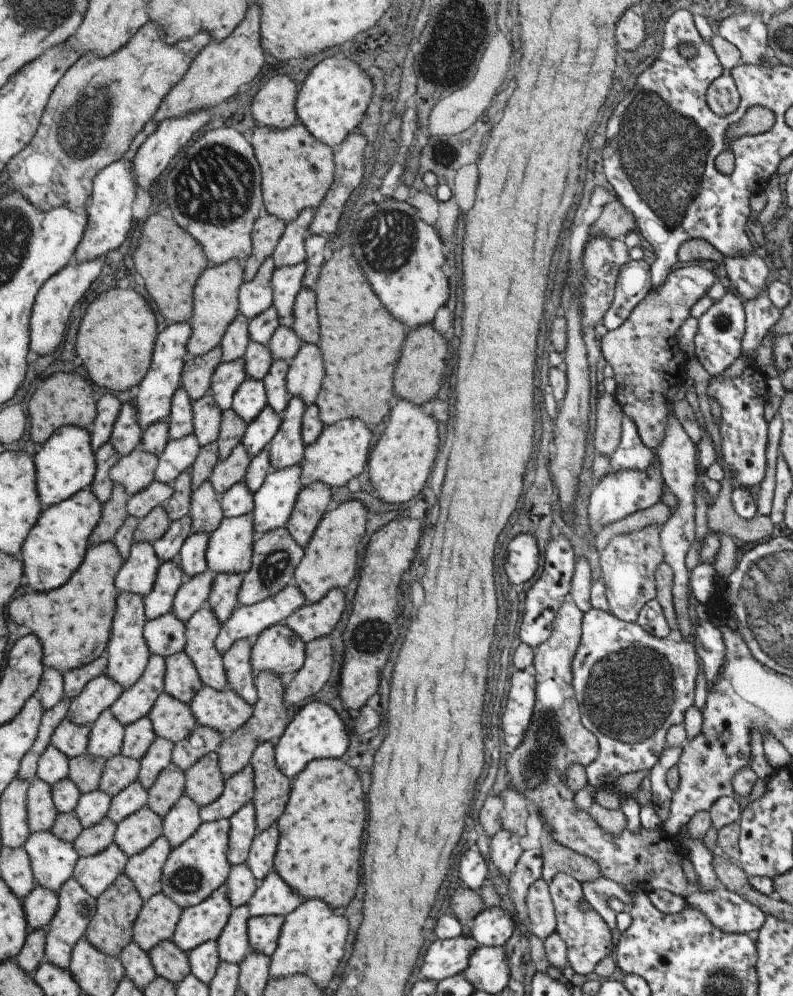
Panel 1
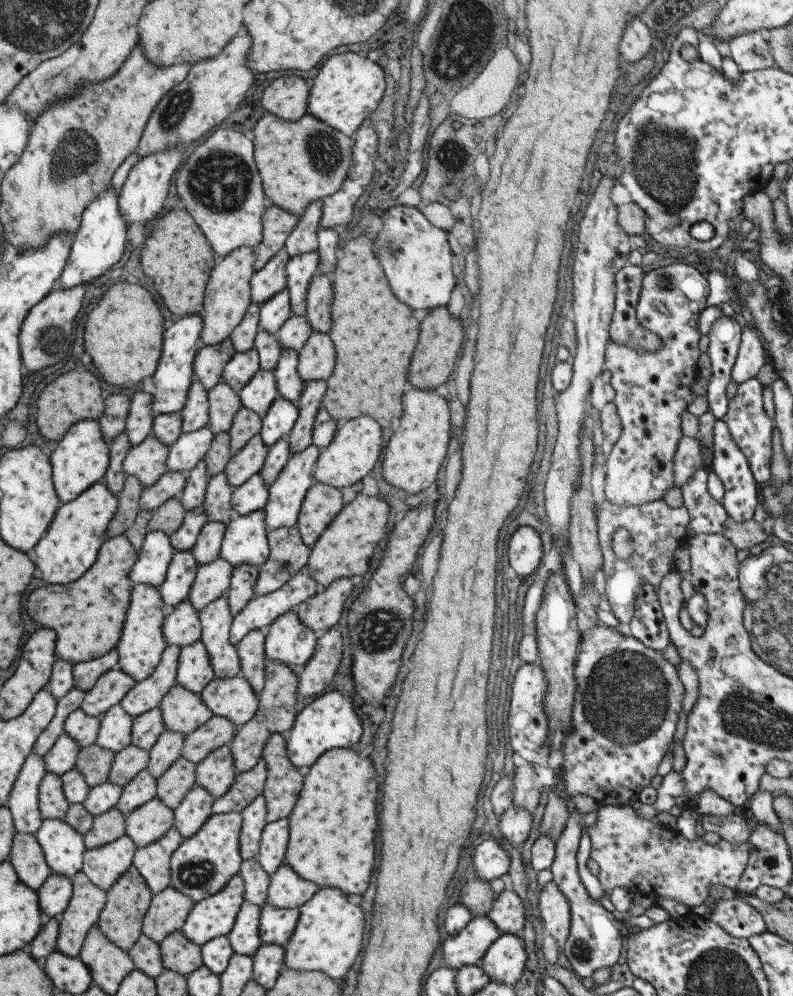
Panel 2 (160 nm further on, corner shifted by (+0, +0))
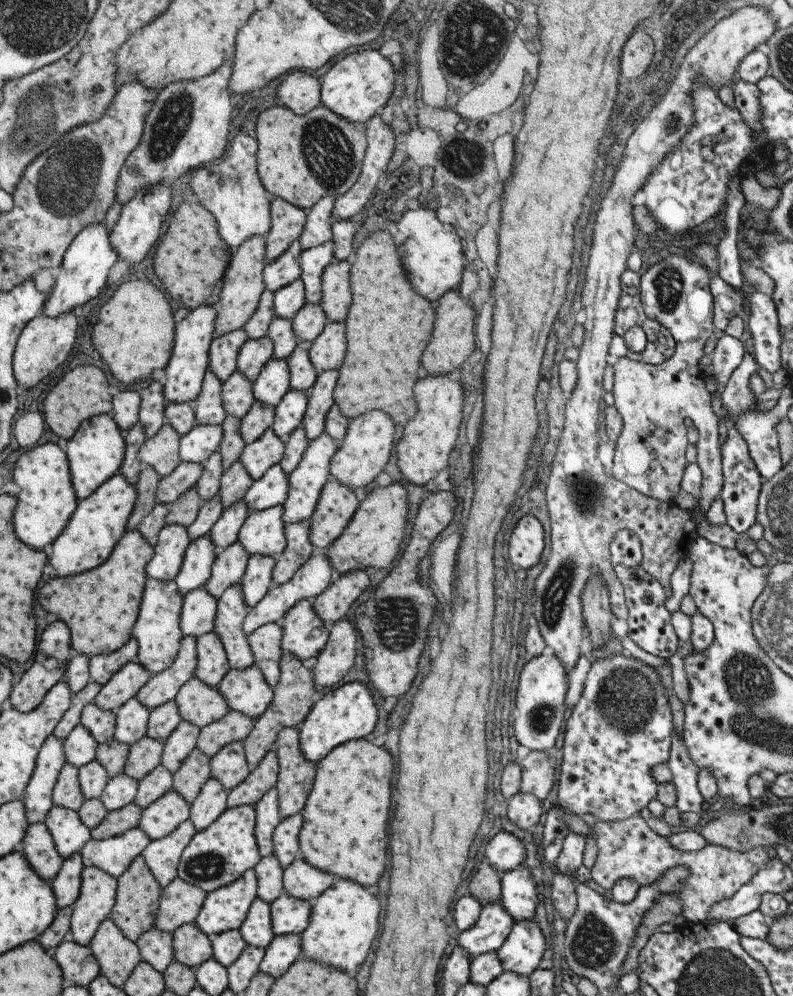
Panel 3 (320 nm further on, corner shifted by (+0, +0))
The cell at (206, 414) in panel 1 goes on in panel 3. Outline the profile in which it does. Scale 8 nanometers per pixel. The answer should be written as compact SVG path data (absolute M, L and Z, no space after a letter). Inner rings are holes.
M234 371L221 384L221 408L225 416L241 419L254 402L251 384L241 372Z

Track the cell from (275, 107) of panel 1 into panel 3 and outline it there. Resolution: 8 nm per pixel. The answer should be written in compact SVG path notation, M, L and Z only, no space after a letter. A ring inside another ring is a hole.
M291 71L275 88L277 105L303 116L320 105L319 81L305 71Z

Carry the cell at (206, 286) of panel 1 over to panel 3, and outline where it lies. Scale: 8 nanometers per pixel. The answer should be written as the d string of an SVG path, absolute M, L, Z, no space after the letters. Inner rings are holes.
M251 236L244 240L230 256L227 268L221 276L221 289L219 290L219 301L215 305L216 318L213 332L216 335L229 334L241 329L257 307L259 296L263 292L263 278L261 272L267 261L265 260L264 237Z

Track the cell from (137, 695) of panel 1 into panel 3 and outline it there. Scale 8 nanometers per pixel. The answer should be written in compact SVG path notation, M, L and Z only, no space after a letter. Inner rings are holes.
M184 636L173 662L150 679L134 696L148 710L173 701L177 691L194 676L196 667L196 637Z

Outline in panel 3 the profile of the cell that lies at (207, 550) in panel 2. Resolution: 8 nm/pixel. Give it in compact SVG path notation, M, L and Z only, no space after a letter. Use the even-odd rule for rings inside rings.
M239 499L222 510L221 516L215 521L209 532L215 554L237 541L239 529L243 526L243 521L248 514L248 508L243 499Z

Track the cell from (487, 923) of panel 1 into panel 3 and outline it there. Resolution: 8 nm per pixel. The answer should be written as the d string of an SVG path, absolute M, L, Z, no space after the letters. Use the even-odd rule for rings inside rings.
M523 865L500 874L499 904L514 923L534 918L537 892L529 870Z

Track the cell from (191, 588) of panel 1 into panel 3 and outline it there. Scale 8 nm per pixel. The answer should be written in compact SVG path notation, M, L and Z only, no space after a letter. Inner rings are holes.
M237 541L218 552L210 568L210 577L203 588L217 600L228 586L239 584L248 556L248 552Z

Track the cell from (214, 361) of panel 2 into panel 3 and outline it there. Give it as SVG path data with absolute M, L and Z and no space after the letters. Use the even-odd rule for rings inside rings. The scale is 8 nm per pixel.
M235 330L229 334L216 335L207 350L207 370L223 383L237 366L237 354L247 341L243 330Z

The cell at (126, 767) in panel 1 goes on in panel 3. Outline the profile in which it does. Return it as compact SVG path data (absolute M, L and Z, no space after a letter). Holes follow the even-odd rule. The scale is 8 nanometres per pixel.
M143 736L137 742L130 744L123 773L136 781L143 778L150 770L160 764L163 747L163 741L147 736Z

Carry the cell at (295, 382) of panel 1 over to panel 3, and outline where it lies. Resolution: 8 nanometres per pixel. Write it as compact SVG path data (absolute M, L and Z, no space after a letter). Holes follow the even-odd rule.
M341 322L326 323L319 335L311 341L307 358L316 373L338 370L345 356L345 326Z

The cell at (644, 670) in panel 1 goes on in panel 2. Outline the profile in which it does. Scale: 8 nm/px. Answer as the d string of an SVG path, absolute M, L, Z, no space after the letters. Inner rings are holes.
M594 624L592 627L585 630L585 634L581 637L578 649L579 652L576 655L574 667L576 688L573 694L573 704L571 708L571 732L569 732L569 736L563 740L561 782L563 782L563 788L569 798L572 798L576 794L583 794L583 796L587 795L593 798L602 810L607 805L612 805L615 809L618 809L621 804L631 804L639 792L641 792L645 786L649 786L651 778L657 775L659 762L661 762L663 754L667 752L667 748L669 748L669 744L671 744L671 740L673 739L673 732L675 732L678 714L684 698L683 684L679 681L676 664L671 664L662 658L661 652L655 652L655 650L643 646L639 640L635 640L635 638L628 635L627 632L621 633L619 630L615 630L615 628Z

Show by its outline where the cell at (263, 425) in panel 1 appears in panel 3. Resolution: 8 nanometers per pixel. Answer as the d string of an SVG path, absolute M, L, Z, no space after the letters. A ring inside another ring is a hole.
M288 389L279 404L274 407L271 430L277 438L285 439L300 427L307 403L307 393Z

